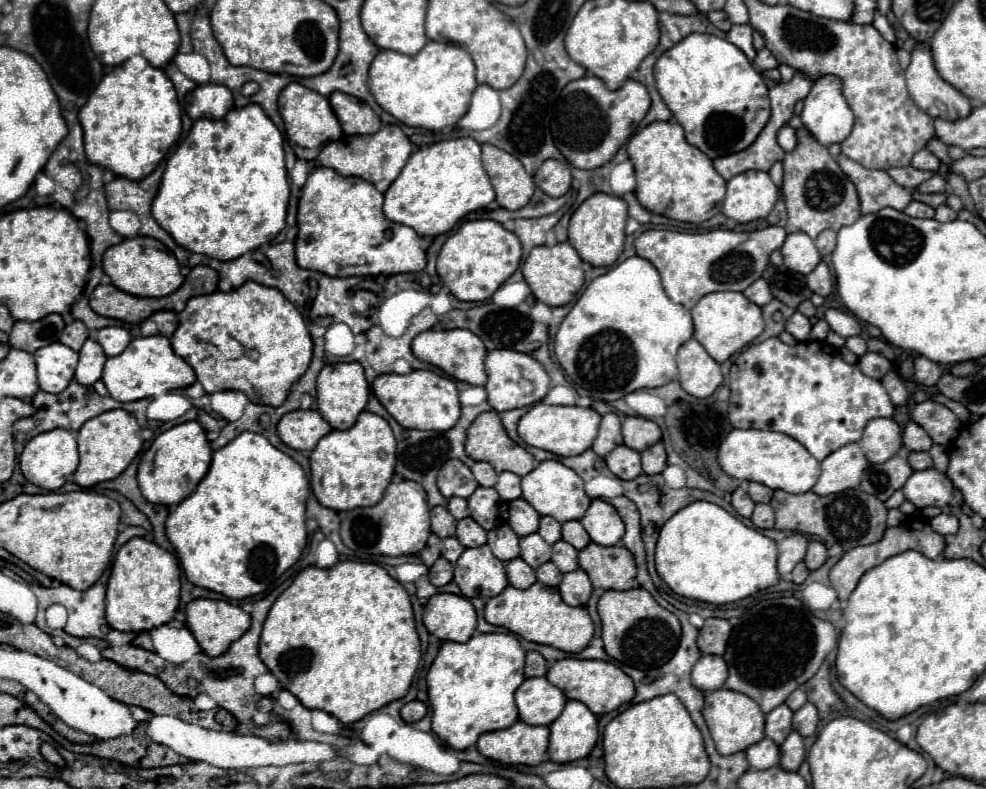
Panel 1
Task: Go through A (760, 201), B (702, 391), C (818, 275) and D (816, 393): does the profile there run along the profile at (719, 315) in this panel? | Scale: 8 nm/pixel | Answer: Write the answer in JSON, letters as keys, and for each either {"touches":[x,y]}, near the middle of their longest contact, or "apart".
{"A":"apart","B":{"touches":[707,352]},"C":"apart","D":{"touches":[742,349]}}

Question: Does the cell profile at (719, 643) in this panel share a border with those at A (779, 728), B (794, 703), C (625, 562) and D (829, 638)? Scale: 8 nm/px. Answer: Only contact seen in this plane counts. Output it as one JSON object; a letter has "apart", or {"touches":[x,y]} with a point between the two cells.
{"A":"apart","B":"apart","C":"apart","D":{"touches":[728,639]}}

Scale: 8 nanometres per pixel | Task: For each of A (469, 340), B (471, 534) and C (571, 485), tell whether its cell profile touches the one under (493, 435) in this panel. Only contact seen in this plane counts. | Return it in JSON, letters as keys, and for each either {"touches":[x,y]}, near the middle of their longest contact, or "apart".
{"A":"apart","B":"apart","C":{"touches":[529,471]}}

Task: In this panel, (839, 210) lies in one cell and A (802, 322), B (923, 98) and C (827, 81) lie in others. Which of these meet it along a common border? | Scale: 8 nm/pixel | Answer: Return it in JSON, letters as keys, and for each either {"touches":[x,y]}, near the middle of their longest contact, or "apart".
{"A":"apart","B":"apart","C":{"touches":[815,136]}}

